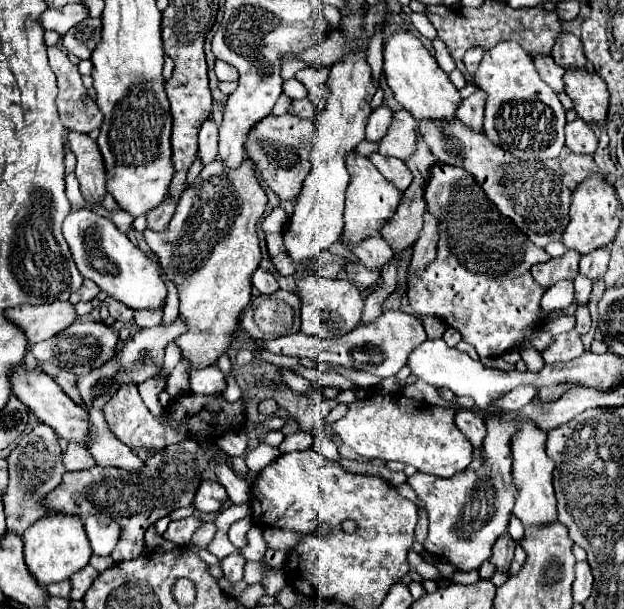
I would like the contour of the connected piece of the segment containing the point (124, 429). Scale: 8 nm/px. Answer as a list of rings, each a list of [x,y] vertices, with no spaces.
[[[120,387],[112,399],[106,403],[106,407],[102,409],[106,415],[106,421],[110,425],[110,431],[128,447],[142,447],[142,449],[152,449],[152,451],[160,451],[166,445],[184,441],[184,437],[180,437],[174,429],[162,425],[158,419],[152,417],[152,413],[146,409],[146,405],[142,403],[142,399],[136,399],[136,389],[130,387]]]

